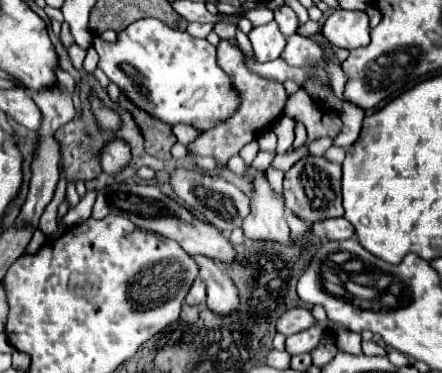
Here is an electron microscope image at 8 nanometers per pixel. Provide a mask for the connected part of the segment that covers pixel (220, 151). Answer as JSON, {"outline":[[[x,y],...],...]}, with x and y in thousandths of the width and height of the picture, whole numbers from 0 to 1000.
{"outline":[[[498,110],[489,131],[493,131],[493,180],[507,196],[516,196],[516,206],[525,212],[525,233],[543,260],[543,282],[525,314],[516,314],[502,330],[489,330],[480,346],[466,346],[462,357],[452,357],[425,389],[425,410],[434,410],[434,416],[452,416],[452,410],[457,416],[484,416],[493,426],[498,448],[507,448],[525,416],[534,416],[557,383],[575,378],[593,351],[611,346],[615,330],[638,308],[643,276],[647,276],[647,244],[643,244],[638,223],[593,217],[593,206],[575,206],[575,196],[566,196],[552,180],[548,137],[538,126],[520,121],[516,110]]]}

